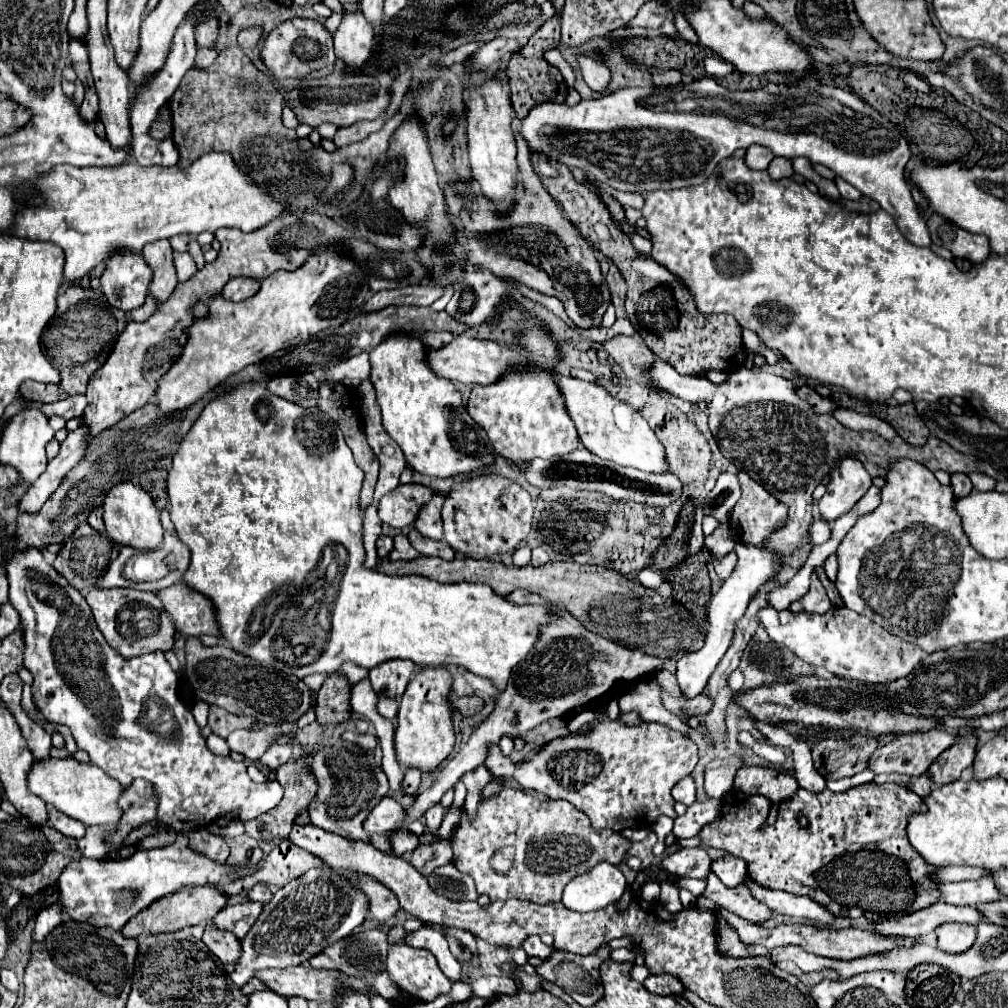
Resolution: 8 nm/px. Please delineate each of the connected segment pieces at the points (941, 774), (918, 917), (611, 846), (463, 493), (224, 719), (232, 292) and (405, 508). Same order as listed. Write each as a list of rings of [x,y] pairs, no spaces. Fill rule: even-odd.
[[[972,731],[968,737],[960,737],[950,749],[946,749],[932,765],[928,771],[928,777],[936,785],[948,785],[956,779],[960,779],[960,773],[972,765],[974,753],[976,753],[976,737],[978,733]]]
[[[936,901],[922,911],[916,911],[910,915],[900,915],[900,917],[888,917],[878,923],[872,923],[872,931],[882,937],[916,939],[916,937],[932,933],[942,923],[976,925],[980,919],[982,919],[982,915],[974,907],[960,907],[960,905]]]
[[[504,787],[498,795],[494,795],[494,799],[486,799],[478,805],[478,813],[472,821],[464,819],[460,821],[460,825],[456,827],[456,831],[450,837],[452,849],[454,849],[454,859],[452,863],[456,865],[458,871],[470,875],[476,883],[476,891],[480,895],[488,895],[492,901],[506,901],[506,899],[526,899],[538,905],[546,905],[546,903],[556,903],[562,897],[562,891],[566,887],[566,883],[570,879],[574,879],[576,875],[580,875],[582,871],[592,869],[596,863],[608,861],[612,865],[620,865],[622,859],[628,853],[630,841],[626,837],[622,837],[620,833],[614,833],[610,829],[594,829],[590,825],[590,819],[578,811],[572,803],[566,801],[540,801],[528,793],[524,793],[522,789],[510,789]],[[512,845],[514,847],[514,865],[510,873],[498,875],[494,873],[490,861],[492,855],[500,849]]]
[[[496,473],[476,475],[454,485],[442,509],[446,543],[466,557],[490,559],[514,551],[532,531],[532,519],[534,503],[528,491],[522,489],[516,481],[500,477]]]
[[[210,707],[210,715],[208,715],[208,725],[212,727],[212,731],[220,737],[228,737],[232,731],[236,729],[248,729],[256,723],[256,719],[250,719],[246,715],[232,715],[228,711],[222,711],[220,707]]]
[[[236,277],[226,283],[226,287],[222,289],[222,297],[228,301],[244,301],[258,291],[258,285],[260,285],[260,281],[256,281],[256,279]]]
[[[418,483],[398,485],[394,491],[386,493],[378,505],[378,517],[390,527],[406,527],[414,523],[418,507],[422,507],[432,497],[432,489]]]

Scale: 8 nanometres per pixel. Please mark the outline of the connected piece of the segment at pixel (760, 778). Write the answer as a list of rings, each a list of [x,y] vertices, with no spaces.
[[[740,767],[734,787],[746,795],[764,795],[774,803],[790,799],[800,789],[794,775],[784,775],[772,767]]]

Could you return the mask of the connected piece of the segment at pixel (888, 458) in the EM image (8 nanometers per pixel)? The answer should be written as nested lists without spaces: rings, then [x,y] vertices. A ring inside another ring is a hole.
[[[656,361],[650,369],[650,381],[652,385],[682,397],[686,401],[708,403],[708,413],[712,419],[712,435],[716,437],[716,443],[722,451],[722,455],[732,461],[740,471],[748,473],[754,481],[762,483],[768,493],[778,497],[782,503],[790,507],[788,523],[784,529],[770,535],[770,539],[764,543],[764,547],[772,547],[778,551],[778,555],[786,561],[786,569],[778,573],[776,579],[766,583],[750,601],[742,621],[738,621],[734,641],[722,661],[718,663],[716,671],[712,673],[712,679],[708,681],[708,693],[712,699],[712,709],[704,717],[708,733],[718,739],[726,741],[726,707],[733,697],[733,692],[728,687],[728,675],[738,669],[740,657],[750,643],[752,635],[758,627],[758,607],[766,607],[766,593],[772,591],[778,585],[784,585],[790,581],[790,577],[802,567],[806,561],[812,545],[808,541],[808,529],[812,523],[812,491],[822,481],[824,475],[830,473],[834,467],[834,461],[840,461],[844,457],[856,457],[864,463],[868,473],[872,477],[886,477],[886,473],[892,467],[892,461],[912,459],[928,467],[930,471],[946,471],[946,473],[972,473],[976,471],[976,459],[972,455],[962,455],[960,451],[954,451],[948,443],[942,443],[936,437],[930,437],[926,445],[914,447],[906,443],[900,437],[894,439],[882,439],[876,433],[870,431],[852,431],[844,425],[840,425],[834,415],[816,415],[812,407],[798,397],[796,389],[798,383],[786,377],[778,377],[760,369],[738,369],[730,373],[730,377],[722,385],[714,385],[704,375],[682,375],[670,363]]]

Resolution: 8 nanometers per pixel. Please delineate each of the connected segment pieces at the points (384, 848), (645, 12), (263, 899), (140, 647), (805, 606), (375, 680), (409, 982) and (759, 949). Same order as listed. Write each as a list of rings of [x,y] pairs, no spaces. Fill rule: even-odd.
[[[374,834],[370,837],[369,843],[374,845],[377,849],[387,854],[393,854],[391,844],[386,835]]]
[[[648,1],[640,7],[640,13],[628,23],[628,27],[650,27],[660,29],[662,35],[678,37],[678,31],[674,27],[674,11],[664,9],[658,1]]]
[[[256,885],[252,891],[250,891],[250,901],[260,901],[260,903],[268,903],[272,899],[272,891],[268,885]]]
[[[90,589],[86,595],[86,603],[90,605],[98,629],[104,633],[106,641],[120,651],[124,657],[138,657],[152,651],[168,651],[174,645],[174,623],[164,611],[162,603],[154,597],[154,593],[136,591],[136,589]]]
[[[814,573],[814,583],[810,585],[810,591],[802,599],[798,599],[796,603],[790,605],[790,609],[794,613],[802,613],[802,611],[806,611],[806,613],[826,613],[830,607],[832,607],[832,603],[826,595],[826,589],[820,583],[818,573]]]
[[[406,659],[386,661],[370,669],[370,683],[376,693],[384,693],[386,697],[400,697],[410,681],[412,671],[414,671],[414,663]]]
[[[392,945],[388,951],[386,969],[404,991],[420,997],[420,1001],[434,1001],[452,987],[452,981],[438,967],[436,957],[426,949]]]
[[[720,931],[718,933],[718,951],[726,957],[756,957],[756,955],[768,955],[768,949],[762,945],[742,945],[736,931]]]

